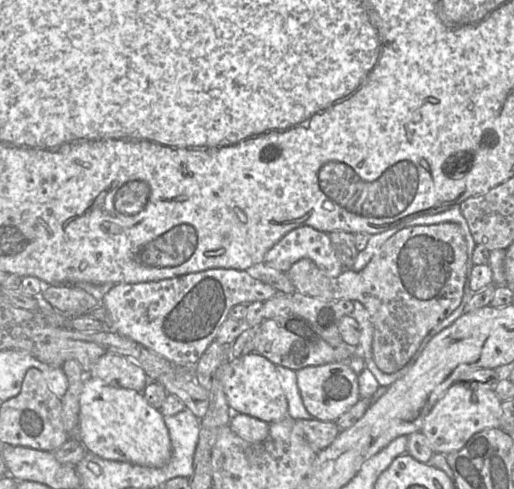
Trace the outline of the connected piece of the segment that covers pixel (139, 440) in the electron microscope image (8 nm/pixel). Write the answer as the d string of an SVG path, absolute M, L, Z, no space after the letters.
M85 376L80 395L78 439L87 452L103 459L146 467L162 467L172 455L164 416L146 401L142 392L112 386L90 376Z

